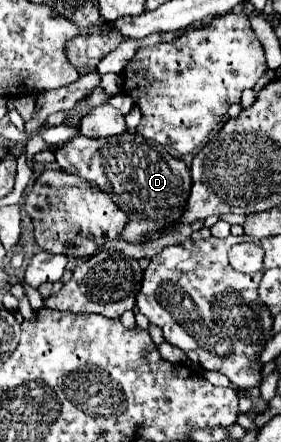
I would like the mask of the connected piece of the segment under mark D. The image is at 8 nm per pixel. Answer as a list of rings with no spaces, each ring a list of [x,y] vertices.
[[[122,133],[112,139],[88,139],[78,135],[60,145],[54,155],[64,171],[110,193],[112,201],[130,217],[122,231],[122,239],[128,243],[144,243],[142,237],[158,233],[158,229],[166,229],[166,225],[174,225],[174,221],[182,217],[182,209],[186,209],[186,197],[190,197],[192,185],[190,169],[156,141],[134,133]]]

